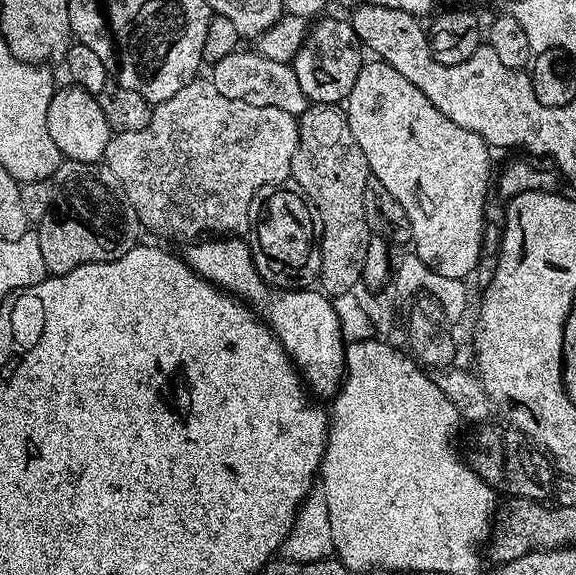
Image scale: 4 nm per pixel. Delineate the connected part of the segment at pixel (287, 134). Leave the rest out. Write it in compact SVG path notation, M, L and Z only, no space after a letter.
M198 76L184 84L176 96L154 106L148 128L115 133L106 145L104 165L126 191L136 195L138 217L143 227L166 229L178 238L194 238L197 234L242 236L252 226L254 193L258 189L261 191L285 183L290 178L290 164L297 143L298 118L295 115L275 106L228 100L228 96L216 92L213 81L206 79L205 82L202 76Z

